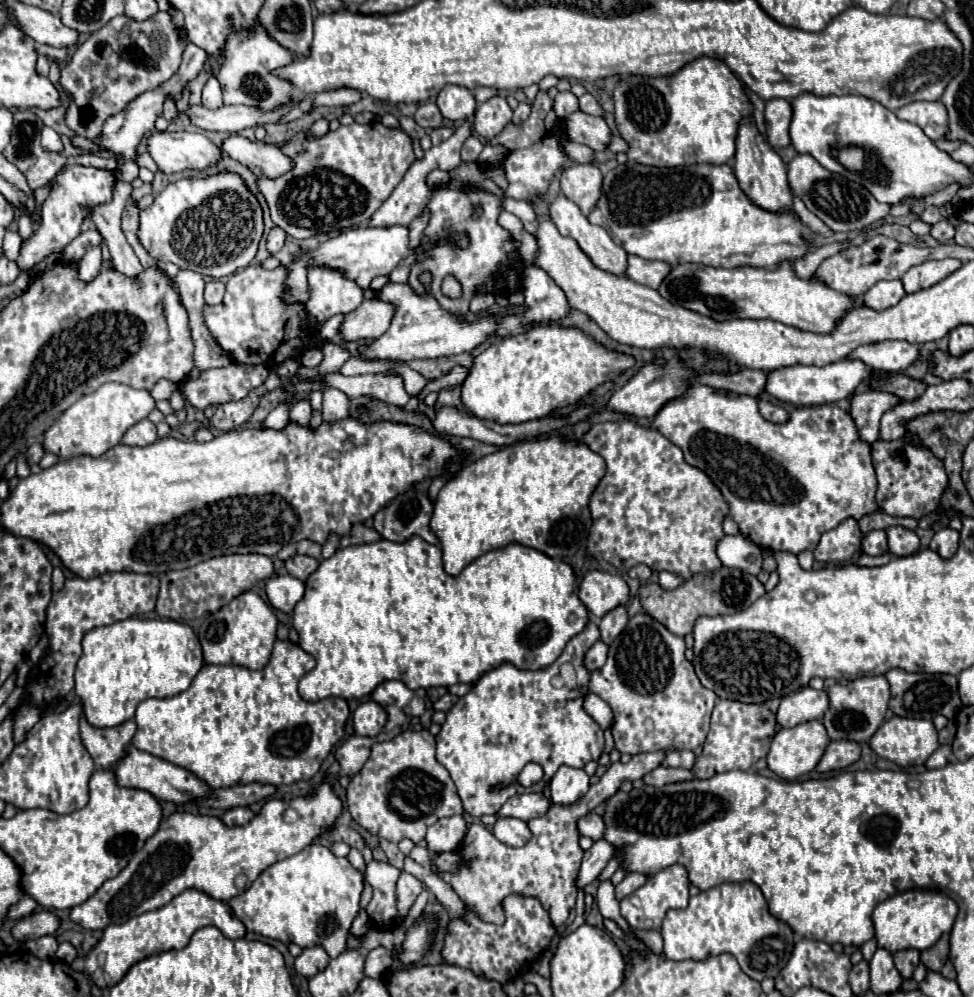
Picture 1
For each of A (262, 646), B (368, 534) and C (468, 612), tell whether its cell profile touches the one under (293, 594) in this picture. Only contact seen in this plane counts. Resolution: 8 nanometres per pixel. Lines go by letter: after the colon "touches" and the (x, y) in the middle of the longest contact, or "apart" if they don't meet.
A: touches (272, 607)
B: apart
C: touches (299, 600)

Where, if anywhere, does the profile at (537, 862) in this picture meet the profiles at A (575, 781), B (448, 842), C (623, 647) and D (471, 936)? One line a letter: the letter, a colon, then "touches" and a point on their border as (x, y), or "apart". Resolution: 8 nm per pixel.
A: touches (572, 803)
B: touches (464, 837)
C: touches (649, 752)
D: touches (505, 912)

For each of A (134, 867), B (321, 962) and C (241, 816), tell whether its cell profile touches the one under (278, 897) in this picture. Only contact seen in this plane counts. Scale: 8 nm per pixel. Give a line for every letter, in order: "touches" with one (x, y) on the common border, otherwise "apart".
A: touches (265, 869)
B: touches (321, 947)
C: apart

